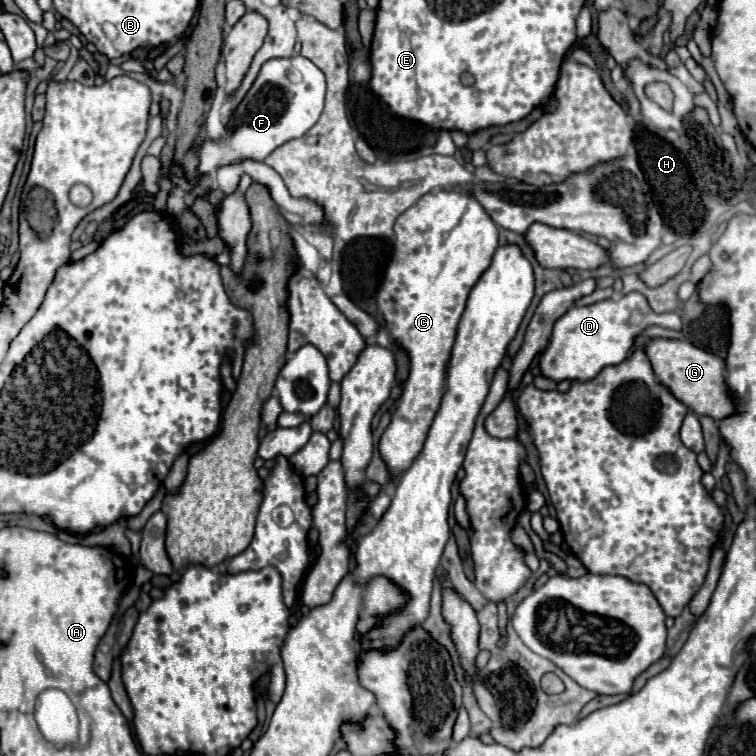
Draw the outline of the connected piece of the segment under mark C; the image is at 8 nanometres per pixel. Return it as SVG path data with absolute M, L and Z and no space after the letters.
M432 190L396 222L394 256L386 268L382 290L378 292L378 310L392 338L408 350L410 356L410 374L404 382L404 392L378 444L394 486L424 446L444 394L446 364L450 360L460 316L472 286L490 266L496 248L498 226L474 198L472 190Z

